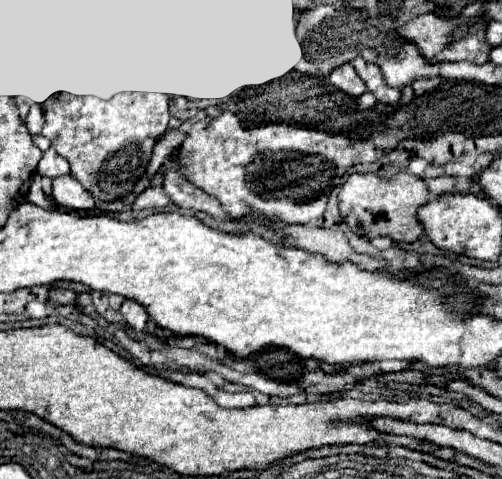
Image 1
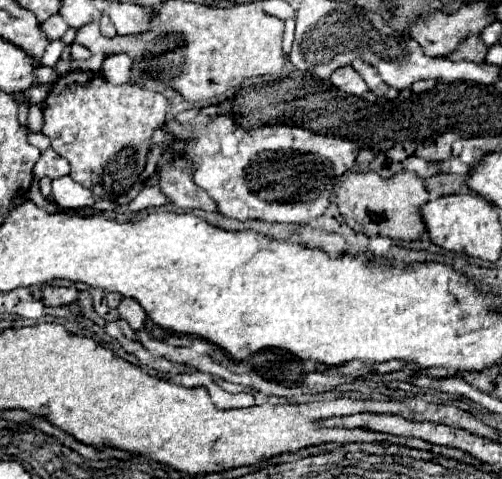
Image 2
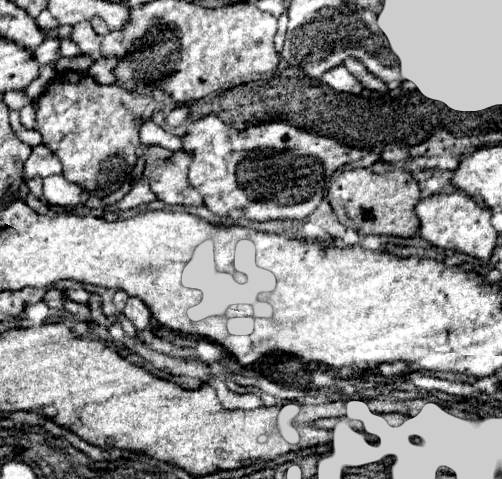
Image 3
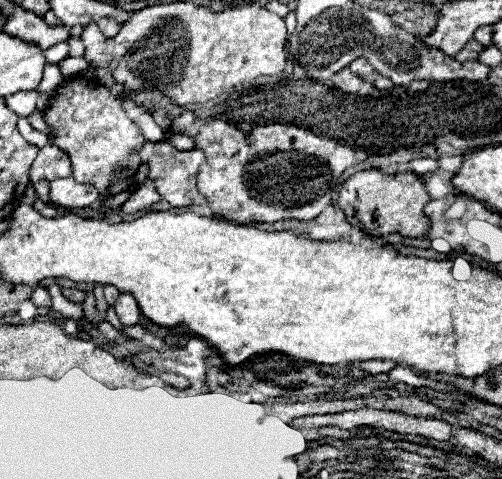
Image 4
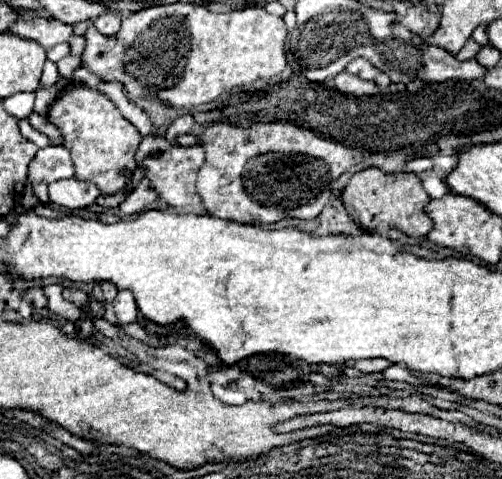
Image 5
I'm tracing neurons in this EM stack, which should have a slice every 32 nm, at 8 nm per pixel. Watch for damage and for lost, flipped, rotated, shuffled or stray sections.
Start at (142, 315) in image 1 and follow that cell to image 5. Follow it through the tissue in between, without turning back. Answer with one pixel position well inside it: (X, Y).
(125, 306)

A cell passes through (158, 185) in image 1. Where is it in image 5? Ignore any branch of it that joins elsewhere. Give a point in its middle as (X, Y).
(143, 197)

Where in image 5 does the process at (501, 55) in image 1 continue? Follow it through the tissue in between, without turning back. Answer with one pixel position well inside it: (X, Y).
(489, 57)

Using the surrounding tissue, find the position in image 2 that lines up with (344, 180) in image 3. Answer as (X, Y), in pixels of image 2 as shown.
(352, 182)

